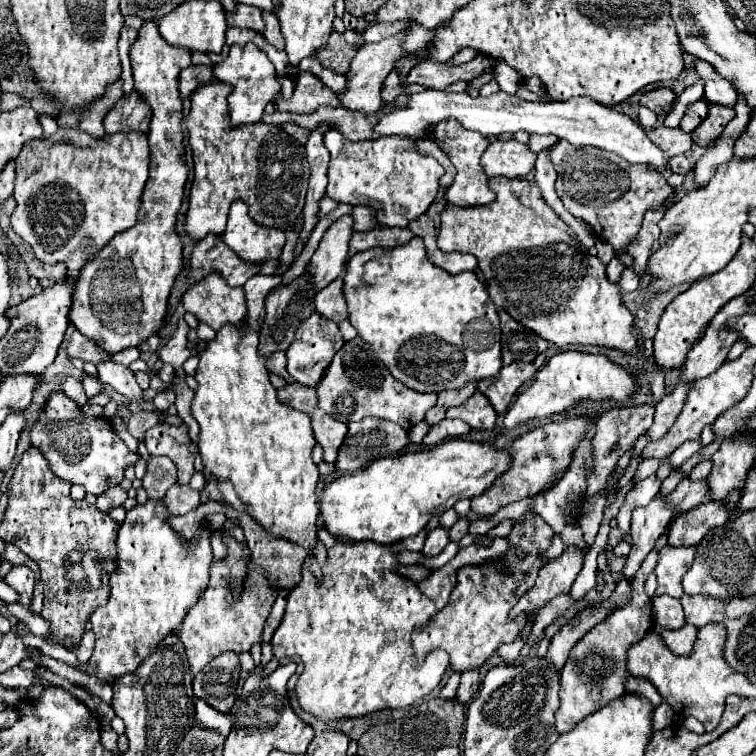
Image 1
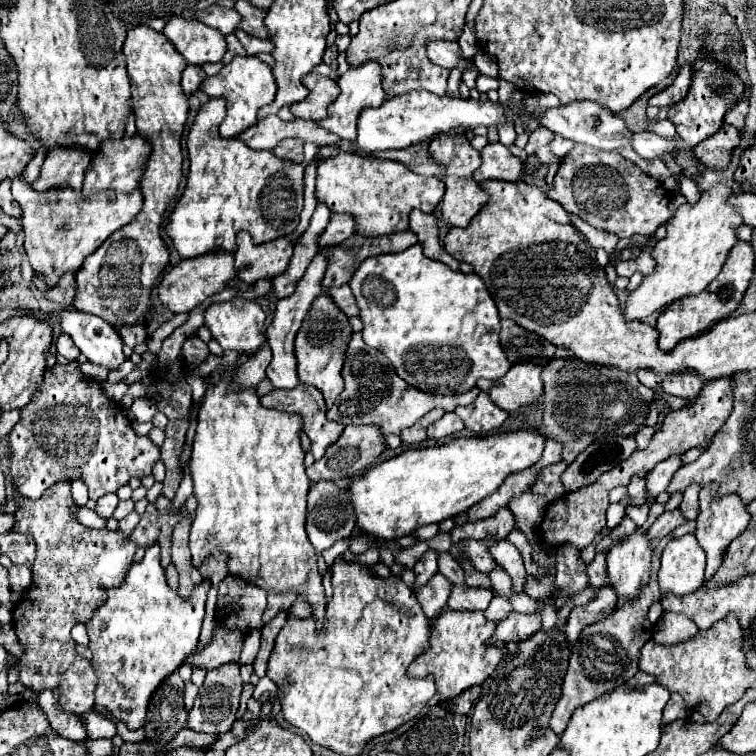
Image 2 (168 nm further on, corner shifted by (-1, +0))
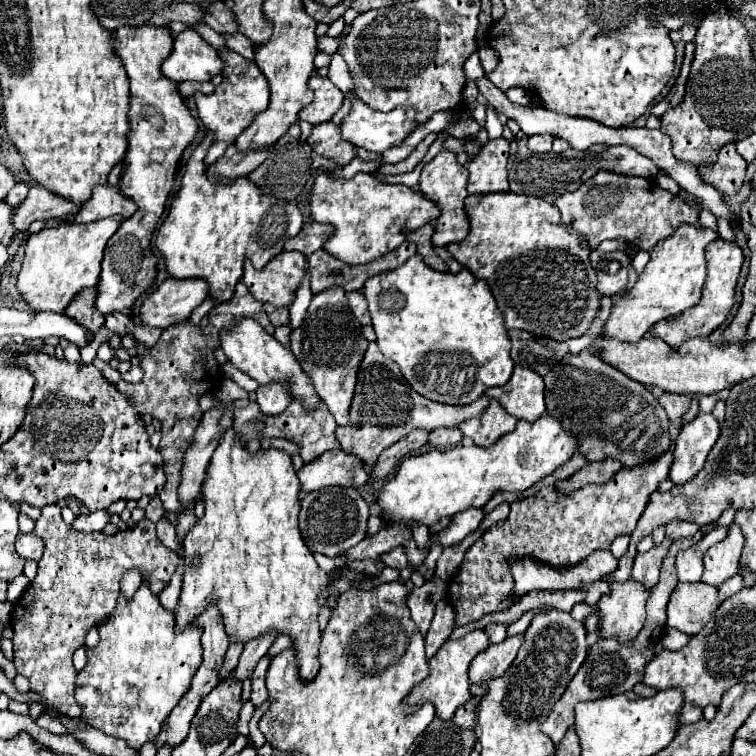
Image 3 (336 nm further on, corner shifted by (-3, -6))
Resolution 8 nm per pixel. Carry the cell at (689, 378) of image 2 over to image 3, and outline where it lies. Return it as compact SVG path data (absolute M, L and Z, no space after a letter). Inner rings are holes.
M663 392L661 398L659 398L659 404L665 408L671 424L679 428L679 426L681 426L681 416L683 416L683 414L689 410L689 406L691 406L691 396Z

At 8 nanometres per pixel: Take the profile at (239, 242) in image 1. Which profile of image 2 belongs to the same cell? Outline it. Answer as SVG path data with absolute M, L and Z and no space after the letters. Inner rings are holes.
M247 232L237 234L235 270L245 284L253 284L261 278L275 278L283 274L293 256L293 242L277 238L267 244L255 246Z

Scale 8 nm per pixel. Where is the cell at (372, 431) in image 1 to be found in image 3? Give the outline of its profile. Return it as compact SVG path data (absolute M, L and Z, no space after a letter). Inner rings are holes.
M331 450L321 454L315 462L305 464L297 472L303 492L327 488L327 486L363 486L369 476L365 472L365 464L359 456L345 450Z

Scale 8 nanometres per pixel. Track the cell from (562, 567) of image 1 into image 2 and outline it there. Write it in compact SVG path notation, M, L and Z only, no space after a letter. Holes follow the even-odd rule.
M513 612L507 620L497 624L493 634L493 642L489 644L507 644L507 642L523 642L541 630L541 616L539 614L519 614Z

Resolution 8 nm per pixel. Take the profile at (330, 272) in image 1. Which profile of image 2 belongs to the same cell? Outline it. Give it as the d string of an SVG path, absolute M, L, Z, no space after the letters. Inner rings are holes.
M315 254L315 258L311 260L307 272L303 274L303 278L297 284L297 292L293 296L289 296L289 300L279 300L277 302L273 322L267 328L267 340L269 340L269 346L273 350L273 360L267 366L267 376L265 378L273 384L273 388L289 390L289 388L295 388L297 382L299 382L299 378L297 378L297 360L295 360L295 352L293 352L293 342L295 342L295 334L297 334L297 330L301 326L303 316L311 308L311 302L323 290L321 288L321 276L323 274L325 274L325 254Z

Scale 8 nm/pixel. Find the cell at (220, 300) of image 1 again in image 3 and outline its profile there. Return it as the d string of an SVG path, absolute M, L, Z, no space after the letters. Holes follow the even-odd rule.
M241 318L241 320L235 322L235 330L221 330L219 338L221 338L221 348L225 350L225 356L233 362L233 366L237 366L241 372L249 374L259 384L289 380L293 396L303 400L307 408L313 408L313 406L319 404L319 396L315 394L315 390L311 386L311 380L301 370L295 356L287 348L283 348L269 332L265 332L263 326L257 320Z

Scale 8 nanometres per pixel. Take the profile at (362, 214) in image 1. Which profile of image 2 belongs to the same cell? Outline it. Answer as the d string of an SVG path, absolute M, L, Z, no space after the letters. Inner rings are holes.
M333 214L317 242L319 246L333 246L333 244L341 244L341 240L349 238L351 234L353 234L353 218L345 214Z

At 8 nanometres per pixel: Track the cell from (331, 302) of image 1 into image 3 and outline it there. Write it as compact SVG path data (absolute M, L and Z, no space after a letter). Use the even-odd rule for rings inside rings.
M345 292L347 300L349 300L349 306L351 306L351 312L355 314L355 318L361 322L361 324L369 324L371 318L369 318L369 310L367 310L367 300L363 296L363 292Z

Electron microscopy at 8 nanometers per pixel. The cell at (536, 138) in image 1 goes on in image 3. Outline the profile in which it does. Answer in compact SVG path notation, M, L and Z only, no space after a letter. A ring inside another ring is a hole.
M541 134L541 136L531 136L527 146L535 152L550 152L552 150L553 138L549 134Z

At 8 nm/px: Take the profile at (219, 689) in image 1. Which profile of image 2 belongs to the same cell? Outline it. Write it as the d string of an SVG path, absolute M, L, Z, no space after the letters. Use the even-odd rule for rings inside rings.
M237 662L223 664L221 668L209 670L205 684L199 688L195 704L189 712L187 726L195 732L205 732L205 734L225 734L225 732L229 732L233 728L233 722L235 722L241 690L243 690L243 680L241 680Z

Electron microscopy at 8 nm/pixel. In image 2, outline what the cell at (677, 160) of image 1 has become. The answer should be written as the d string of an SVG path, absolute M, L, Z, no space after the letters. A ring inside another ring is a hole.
M679 174L679 184L681 184L681 192L683 192L685 200L687 200L689 204L695 204L695 202L699 200L699 196L701 196L699 188L697 188L691 180L687 180L687 176L681 176L681 174Z

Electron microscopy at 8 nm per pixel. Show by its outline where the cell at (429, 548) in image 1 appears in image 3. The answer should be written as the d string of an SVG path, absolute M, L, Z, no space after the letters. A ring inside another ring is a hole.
M433 578L433 580L427 580L423 586L413 588L413 592L409 594L407 604L411 610L411 618L417 624L421 634L427 632L435 612L435 604L441 598L445 598L445 592L447 592L447 584L439 578Z

